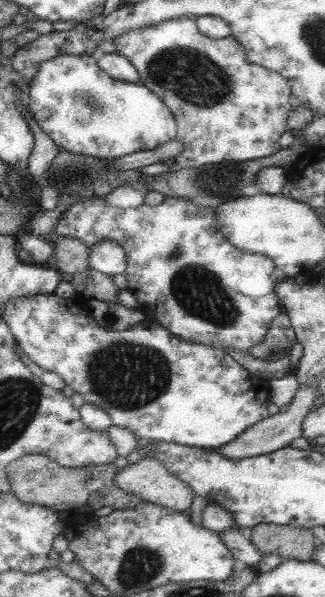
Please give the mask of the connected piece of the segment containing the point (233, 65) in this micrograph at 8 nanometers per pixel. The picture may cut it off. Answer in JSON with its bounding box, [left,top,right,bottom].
[111,17,293,175]

